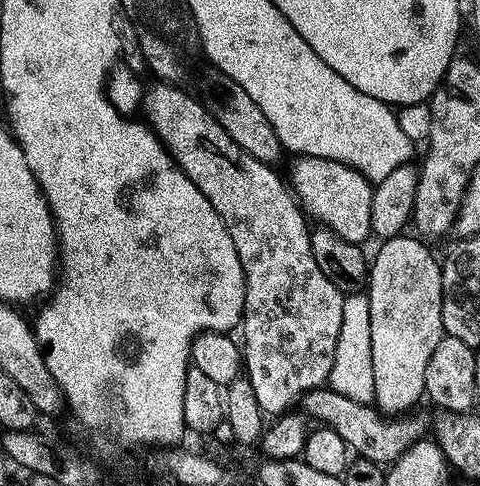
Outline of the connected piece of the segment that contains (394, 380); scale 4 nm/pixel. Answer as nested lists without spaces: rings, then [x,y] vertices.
[[[402,235],[397,238],[389,238],[384,240],[380,245],[375,255],[372,256],[367,278],[367,296],[370,301],[370,336],[372,338],[372,356],[373,356],[373,383],[374,383],[374,406],[379,408],[379,411],[385,415],[392,417],[398,417],[402,414],[410,412],[416,405],[419,399],[422,400],[424,396],[424,381],[425,381],[425,370],[429,363],[429,359],[432,357],[433,352],[437,349],[437,345],[443,339],[445,334],[443,329],[443,322],[441,321],[441,301],[443,300],[443,275],[442,266],[436,259],[431,255],[428,247],[423,244],[420,238],[413,235]]]

